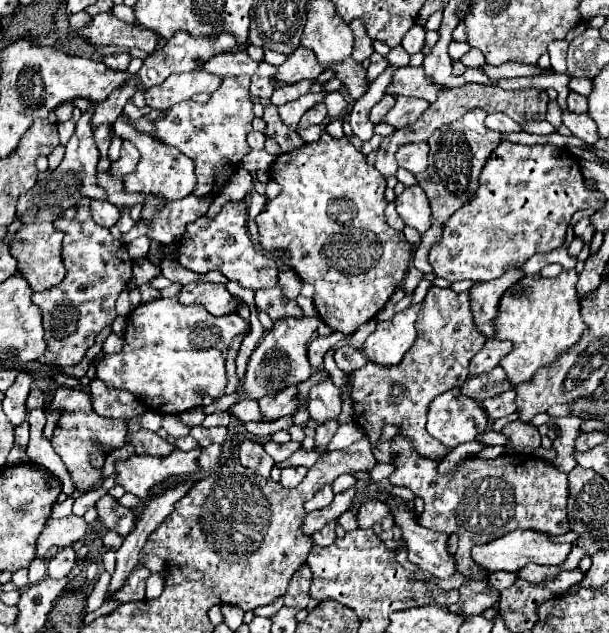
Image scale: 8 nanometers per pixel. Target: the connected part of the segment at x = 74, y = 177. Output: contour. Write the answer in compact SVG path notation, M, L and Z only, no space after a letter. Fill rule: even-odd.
M89 102L89 110L81 114L81 118L75 122L75 134L71 136L71 140L67 142L67 152L63 162L59 164L57 170L53 170L51 174L47 174L43 178L41 184L35 184L27 194L23 194L19 198L17 204L17 214L21 216L21 222L53 222L59 218L59 214L71 206L75 206L75 202L83 196L95 198L95 200L107 200L105 190L101 186L97 186L95 174L97 174L97 162L99 162L99 150L93 138L93 126L91 126L91 114L95 112L95 102ZM77 182L77 188L75 188Z

